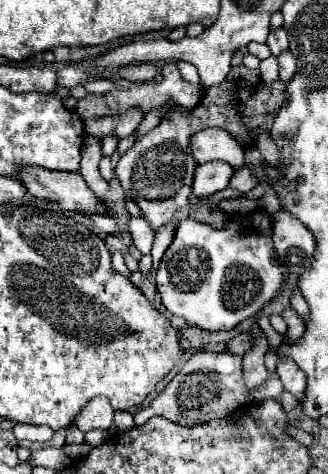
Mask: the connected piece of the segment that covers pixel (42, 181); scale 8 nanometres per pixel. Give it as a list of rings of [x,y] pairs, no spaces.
[[[41,168],[21,170],[21,182],[35,198],[43,198],[59,204],[63,210],[73,210],[81,214],[107,214],[105,208],[93,192],[87,188],[79,172],[53,172]]]

